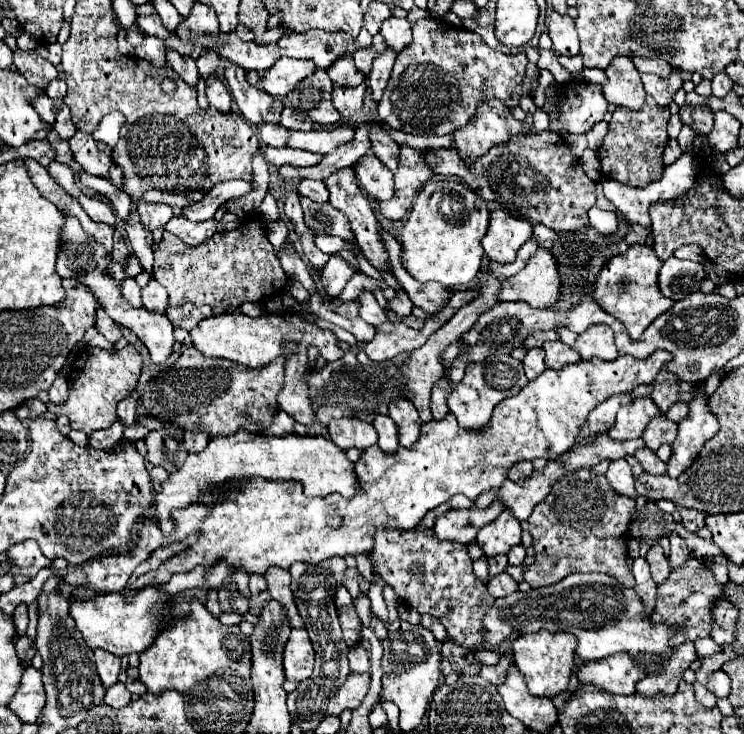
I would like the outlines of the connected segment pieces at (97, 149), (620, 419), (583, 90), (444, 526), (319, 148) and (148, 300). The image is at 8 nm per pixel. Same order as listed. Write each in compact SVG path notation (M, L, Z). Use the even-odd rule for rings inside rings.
M75 131L75 135L69 139L71 151L73 151L73 159L91 175L99 175L99 177L107 177L109 169L113 165L111 161L111 147L95 141L91 137L91 133L85 131Z
M639 397L631 405L625 405L617 413L615 427L607 431L611 439L637 439L643 435L647 423L659 415L659 409L651 401L651 397Z
M571 79L569 83L559 85L557 99L545 99L541 109L549 115L551 131L587 133L595 123L603 121L607 105L601 85Z
M493 501L487 509L477 509L477 507L471 507L471 509L449 509L447 513L443 513L441 517L435 519L435 535L443 541L459 541L459 543L473 543L475 541L475 535L477 531L485 525L485 523L491 523L491 519L497 519L497 515L503 511L503 503L501 501Z
M341 123L339 127L325 131L325 129L315 129L315 131L289 131L289 147L297 147L297 149L305 149L305 151L313 151L313 153L321 153L321 155L329 155L333 151L337 151L341 145L345 145L347 141L351 141L355 137L355 127Z
M151 279L141 293L143 293L143 307L147 307L147 311L159 313L167 311L167 291L155 279Z

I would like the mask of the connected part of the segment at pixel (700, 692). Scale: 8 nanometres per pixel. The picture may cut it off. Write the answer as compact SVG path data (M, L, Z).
M695 681L693 687L695 687L695 699L697 699L697 703L701 703L701 705L707 707L707 709L713 709L713 707L717 705L717 699L715 699L703 685L699 685L699 683Z

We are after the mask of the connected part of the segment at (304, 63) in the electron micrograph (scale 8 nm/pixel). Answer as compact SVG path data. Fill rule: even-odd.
M281 57L269 71L263 73L261 89L275 97L289 95L313 71L315 71L315 63L311 63L311 59Z

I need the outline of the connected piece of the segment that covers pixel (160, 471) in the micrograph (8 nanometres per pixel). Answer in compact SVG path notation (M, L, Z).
M154 466L150 472L150 477L153 485L153 490L159 492L161 490L161 485L167 480L169 474L161 466Z

